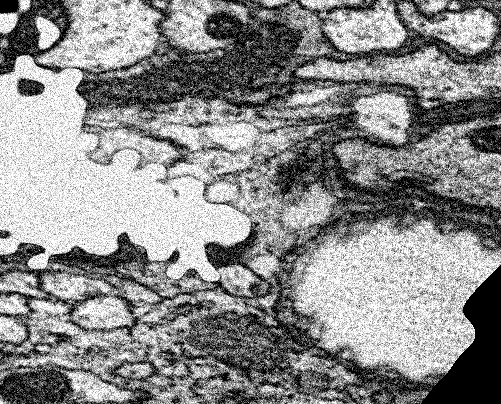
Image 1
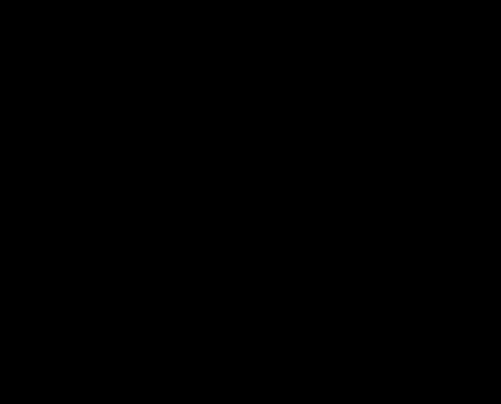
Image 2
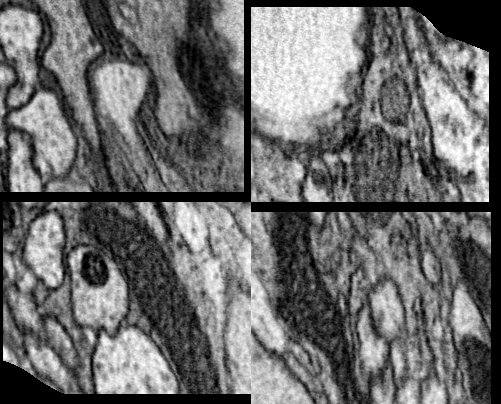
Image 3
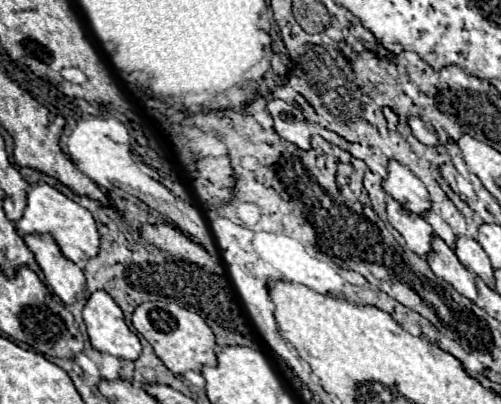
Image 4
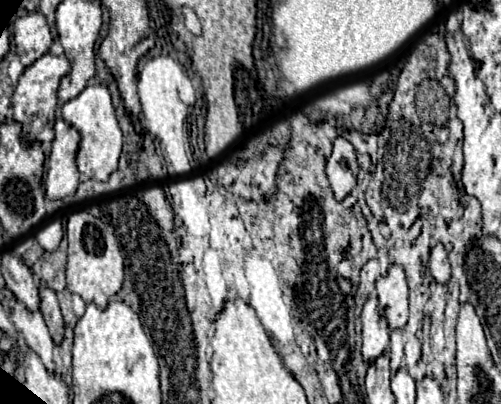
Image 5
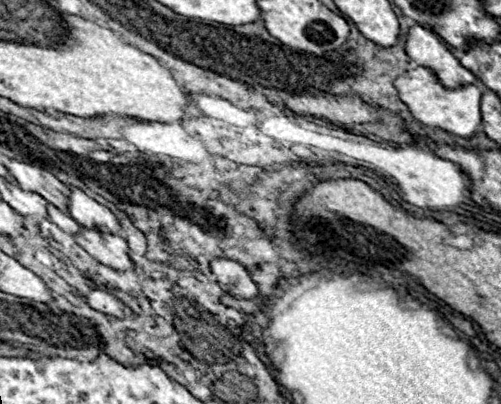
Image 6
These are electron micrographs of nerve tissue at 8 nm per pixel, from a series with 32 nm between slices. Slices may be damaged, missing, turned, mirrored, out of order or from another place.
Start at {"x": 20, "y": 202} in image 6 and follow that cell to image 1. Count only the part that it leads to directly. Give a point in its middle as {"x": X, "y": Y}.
{"x": 16, "y": 305}

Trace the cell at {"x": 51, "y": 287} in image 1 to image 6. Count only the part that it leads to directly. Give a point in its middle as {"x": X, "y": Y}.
{"x": 90, "y": 214}

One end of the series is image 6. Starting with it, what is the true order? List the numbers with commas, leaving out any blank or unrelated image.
6, 5, 4, 3, 1

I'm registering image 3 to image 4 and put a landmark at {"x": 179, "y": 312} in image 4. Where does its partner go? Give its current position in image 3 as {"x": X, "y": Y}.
{"x": 114, "y": 271}

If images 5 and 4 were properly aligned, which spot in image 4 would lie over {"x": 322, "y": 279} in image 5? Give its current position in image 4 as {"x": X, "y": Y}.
{"x": 337, "y": 216}

